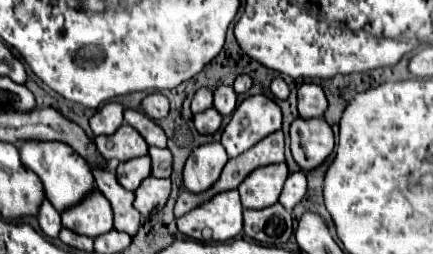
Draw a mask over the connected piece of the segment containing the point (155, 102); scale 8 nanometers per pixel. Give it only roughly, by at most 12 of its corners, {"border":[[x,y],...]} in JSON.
{"border":[[160,92],[142,100],[146,116],[160,120],[168,114],[168,100]]}

